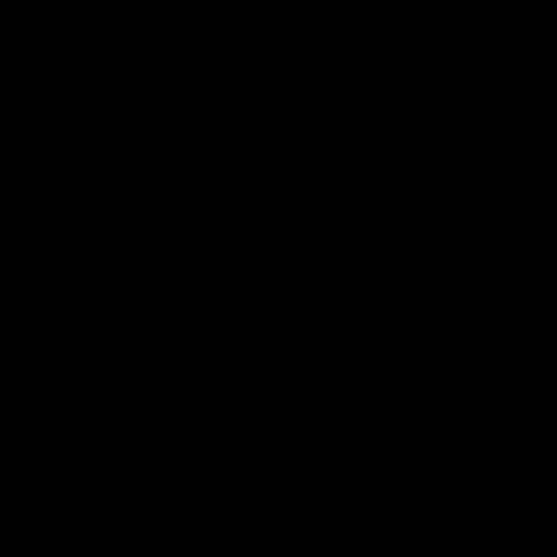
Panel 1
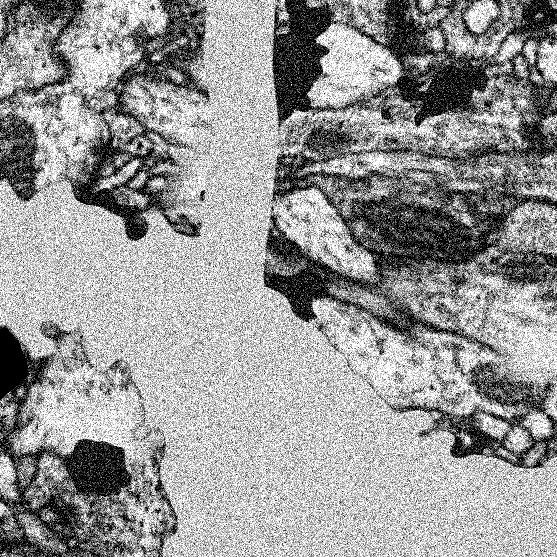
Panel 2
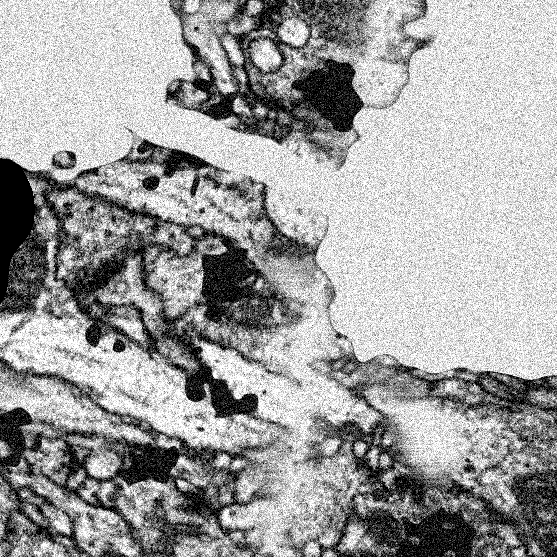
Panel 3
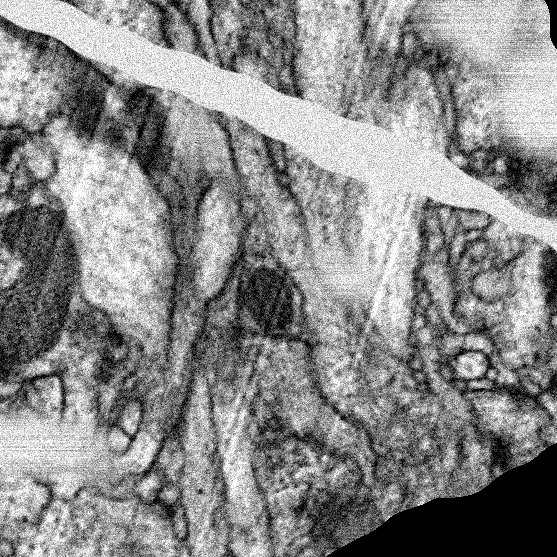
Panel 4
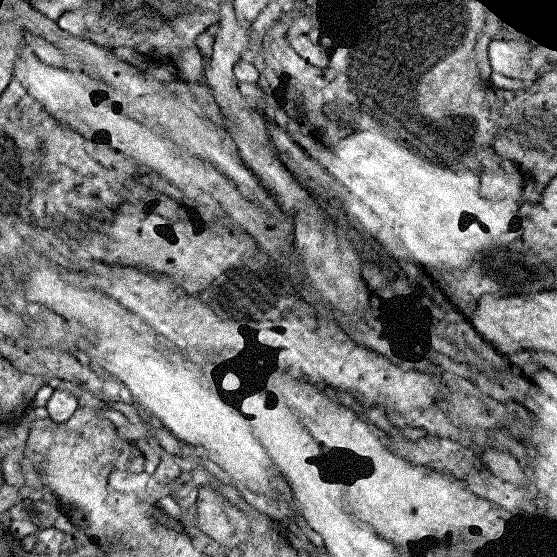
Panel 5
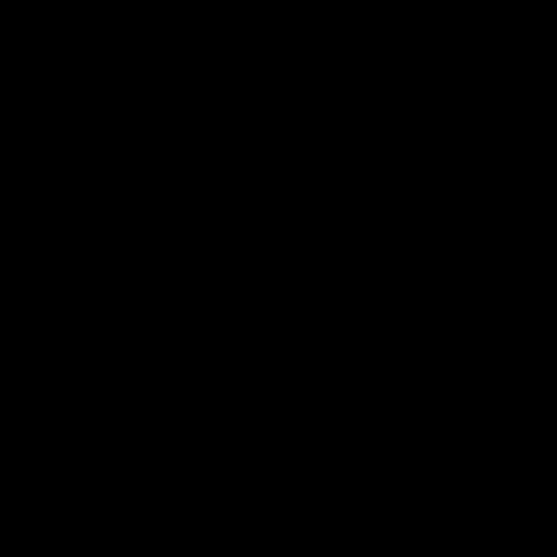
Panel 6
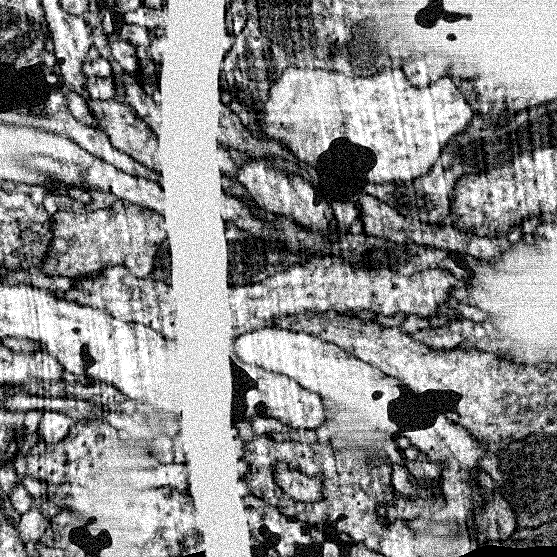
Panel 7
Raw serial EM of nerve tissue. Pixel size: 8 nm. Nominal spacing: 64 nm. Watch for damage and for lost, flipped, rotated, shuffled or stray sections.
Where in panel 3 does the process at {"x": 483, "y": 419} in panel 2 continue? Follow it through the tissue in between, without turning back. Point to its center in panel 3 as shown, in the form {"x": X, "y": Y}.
{"x": 192, "y": 93}

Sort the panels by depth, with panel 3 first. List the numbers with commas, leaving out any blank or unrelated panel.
3, 7, 5, 4, 2

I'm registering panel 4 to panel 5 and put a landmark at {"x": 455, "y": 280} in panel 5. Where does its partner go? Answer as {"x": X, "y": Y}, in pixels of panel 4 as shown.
{"x": 132, "y": 131}

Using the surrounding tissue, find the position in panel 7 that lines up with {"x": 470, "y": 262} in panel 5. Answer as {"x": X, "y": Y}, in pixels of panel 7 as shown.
{"x": 433, "y": 157}

